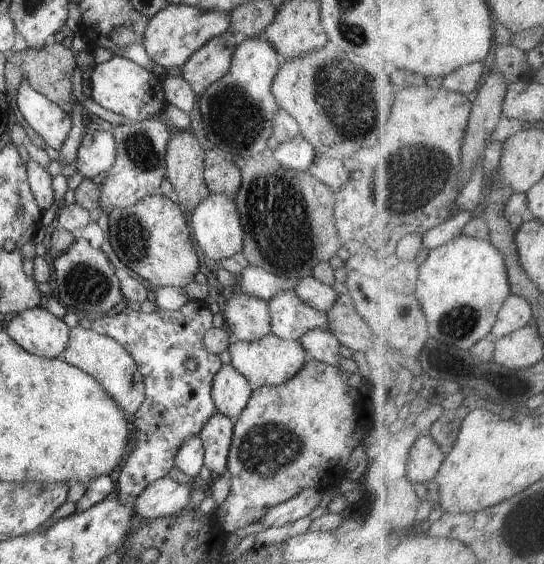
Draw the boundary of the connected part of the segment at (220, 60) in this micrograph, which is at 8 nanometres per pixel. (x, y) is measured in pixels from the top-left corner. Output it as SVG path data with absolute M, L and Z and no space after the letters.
M227 31L212 38L191 55L182 66L182 77L195 94L201 96L215 80L225 76L237 46L234 34Z

